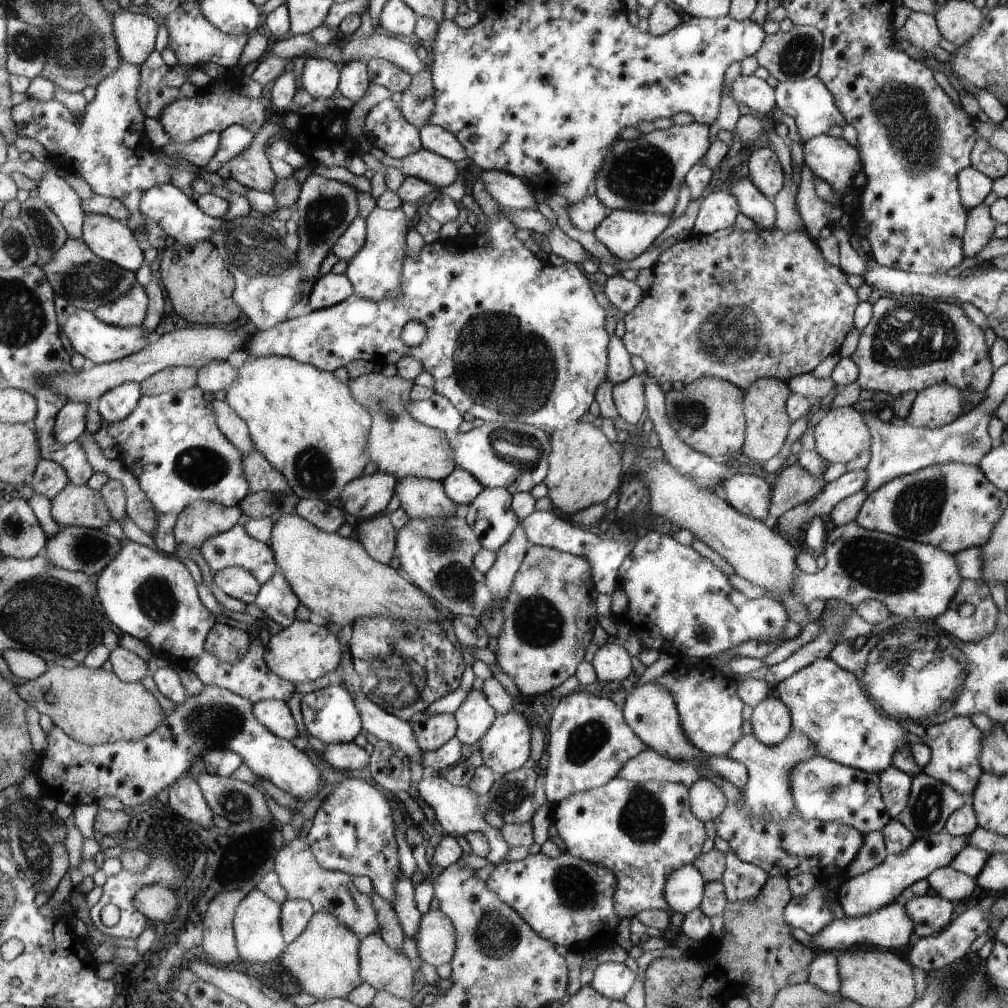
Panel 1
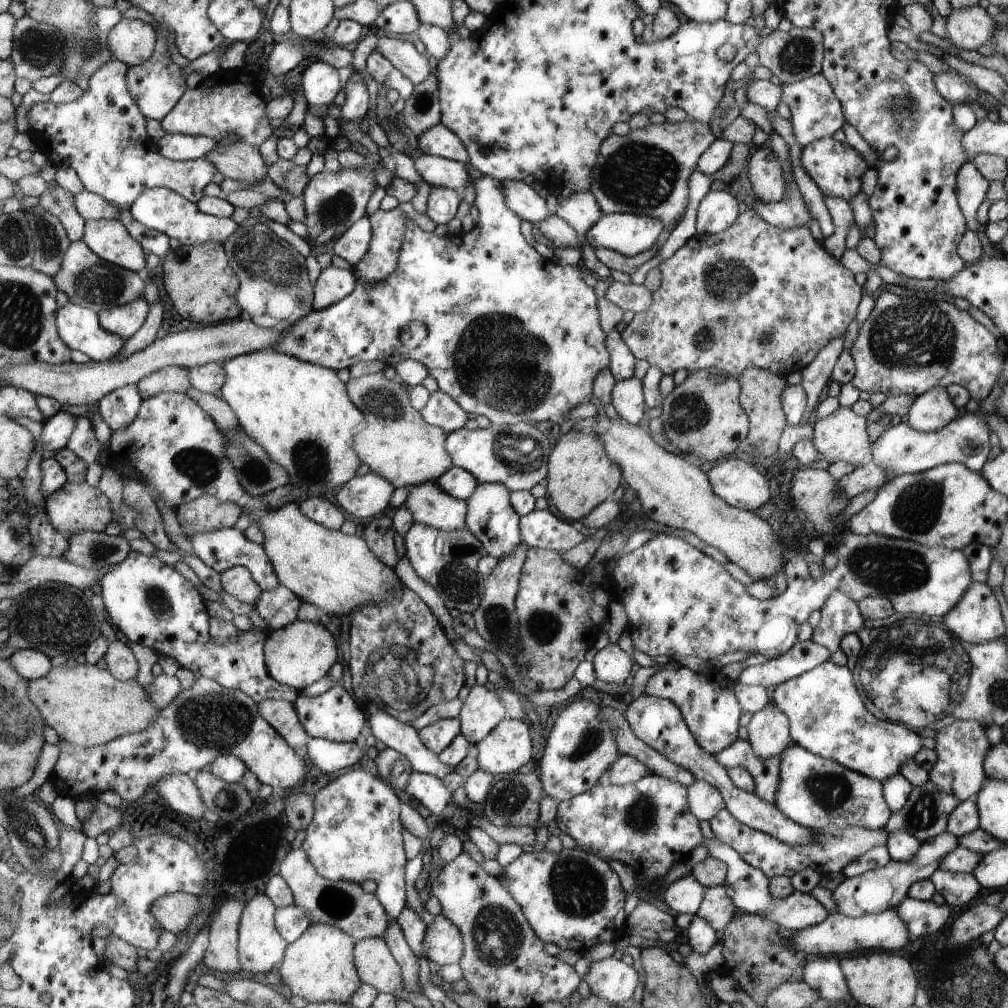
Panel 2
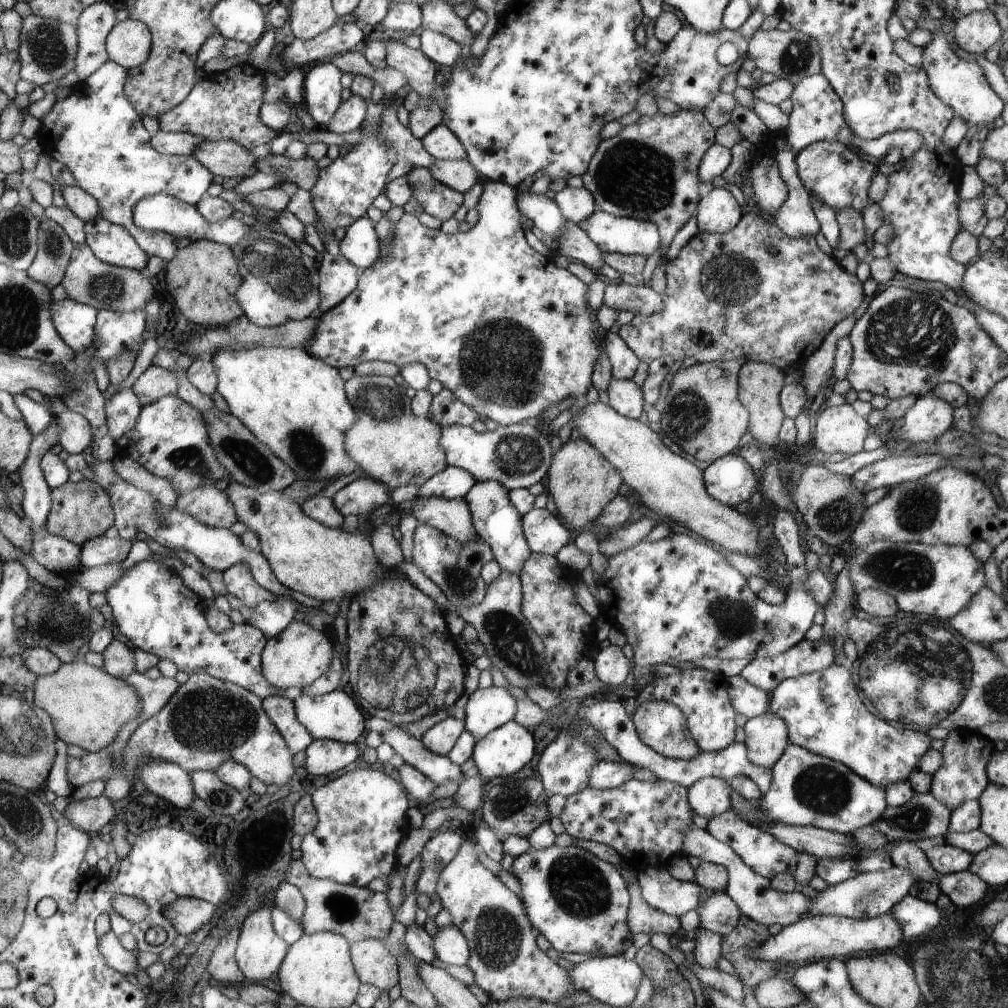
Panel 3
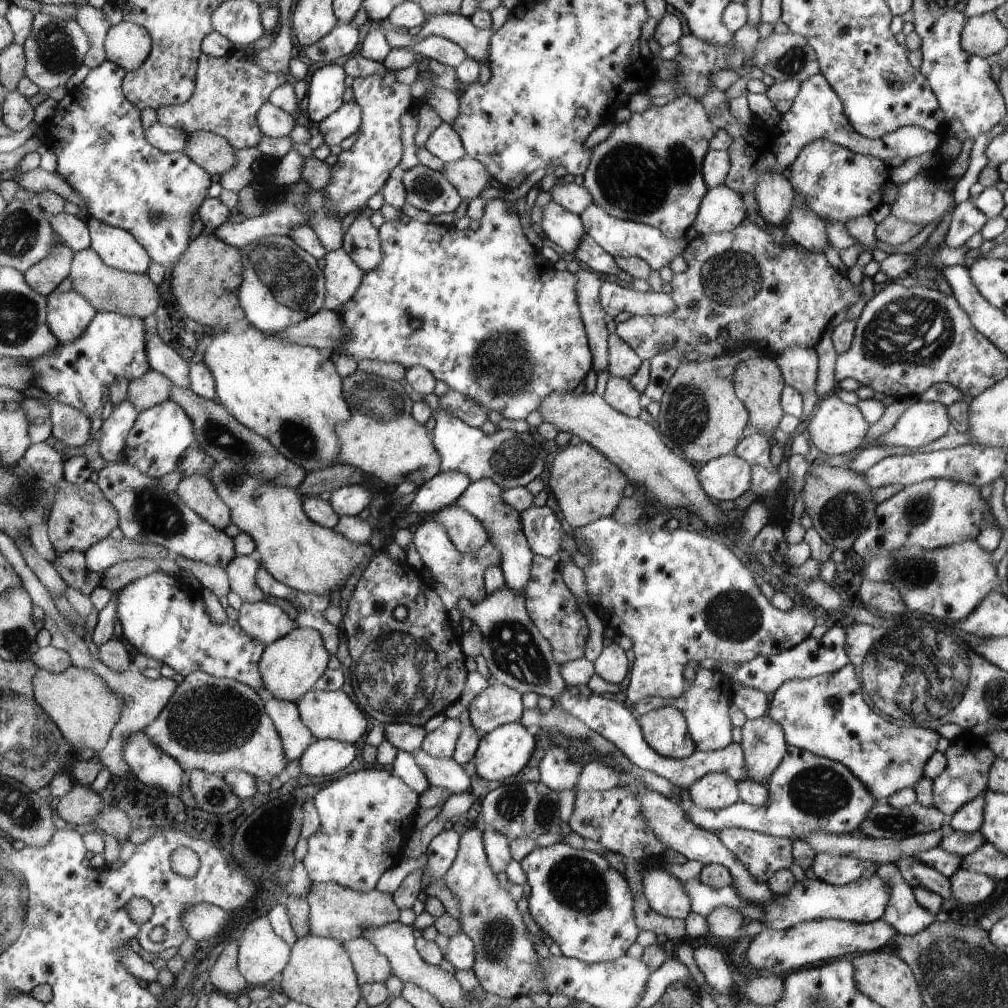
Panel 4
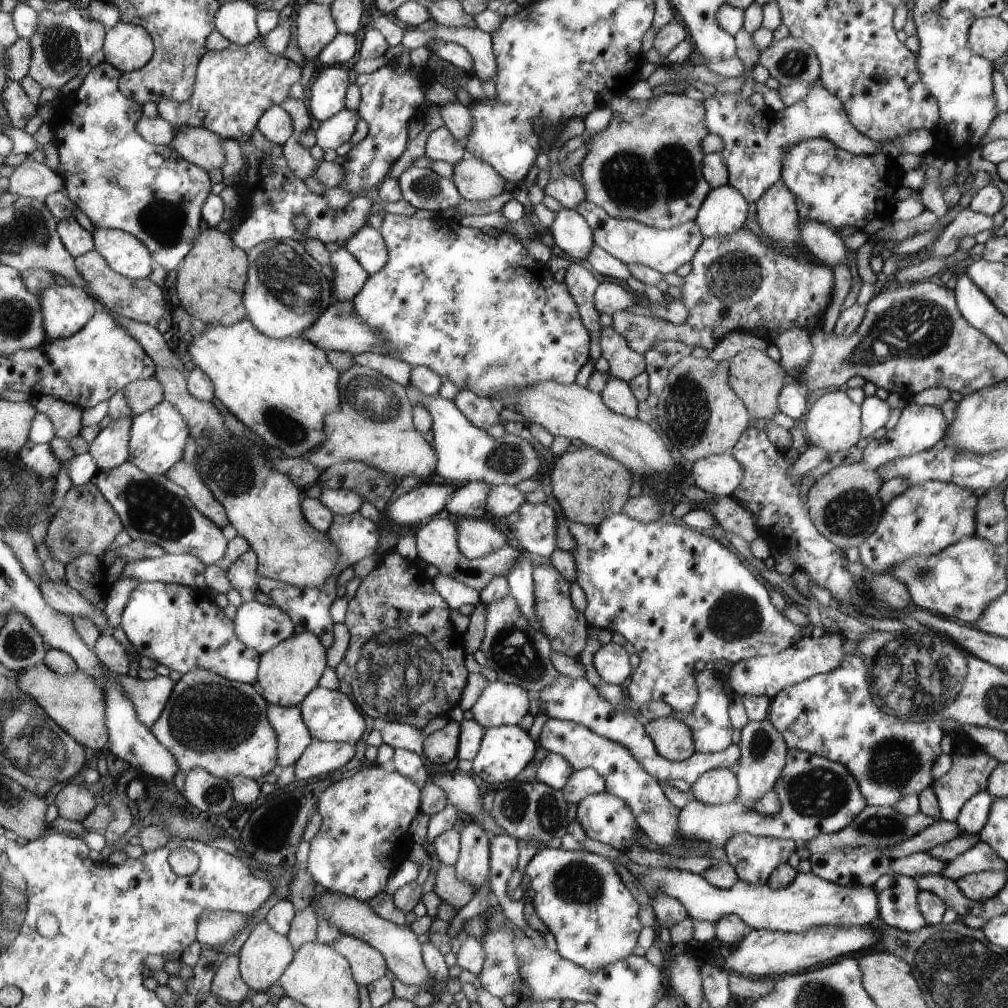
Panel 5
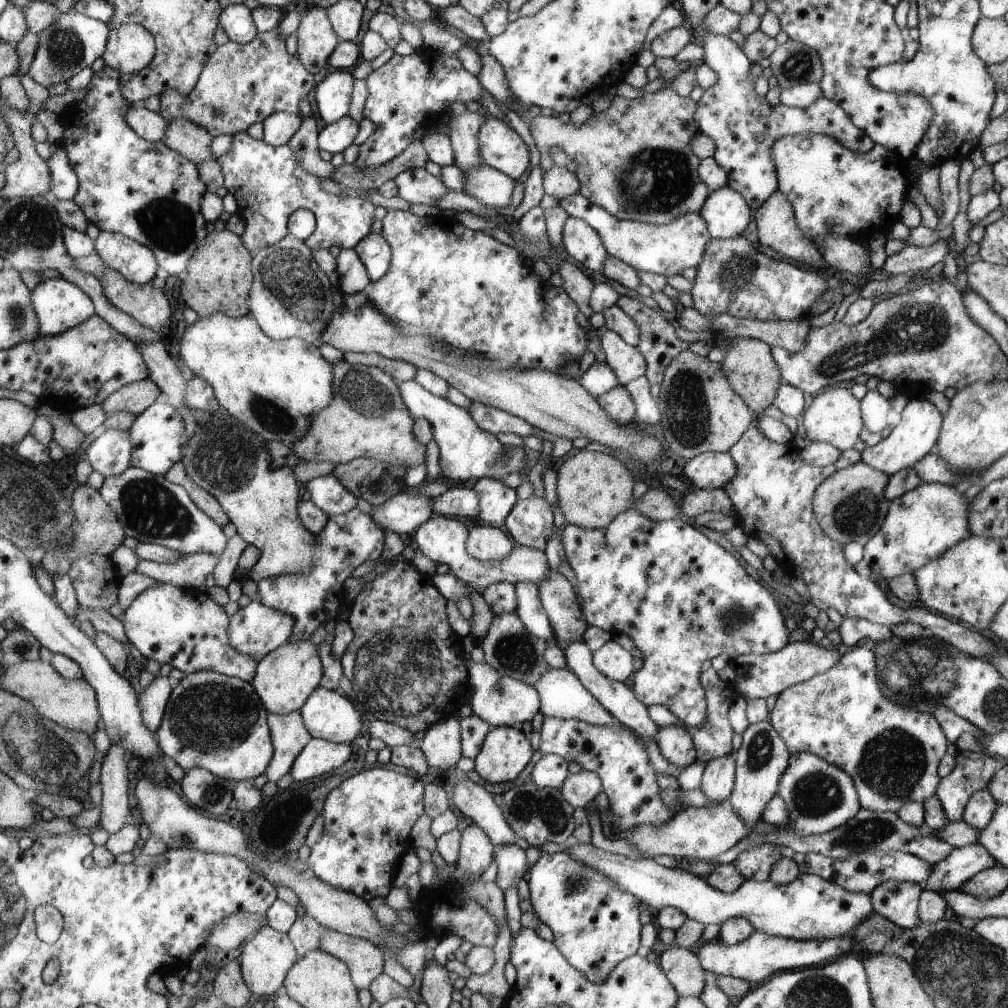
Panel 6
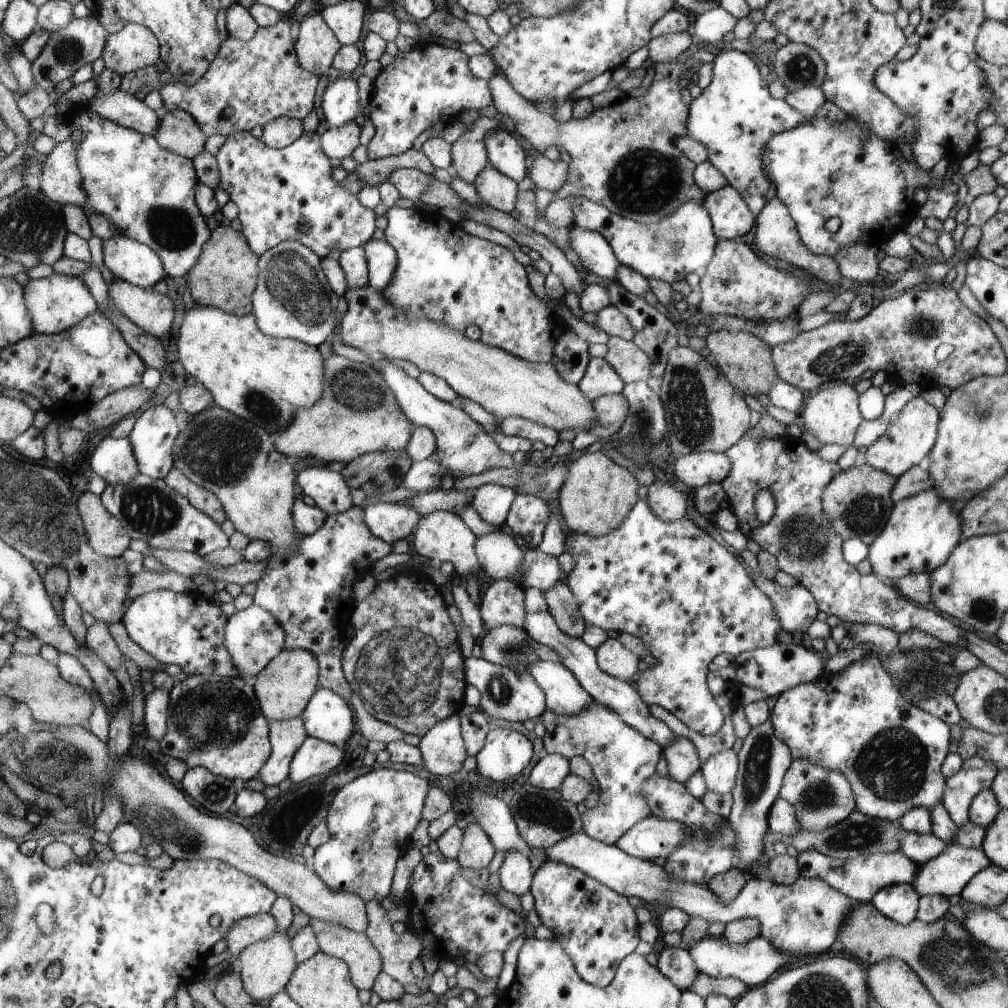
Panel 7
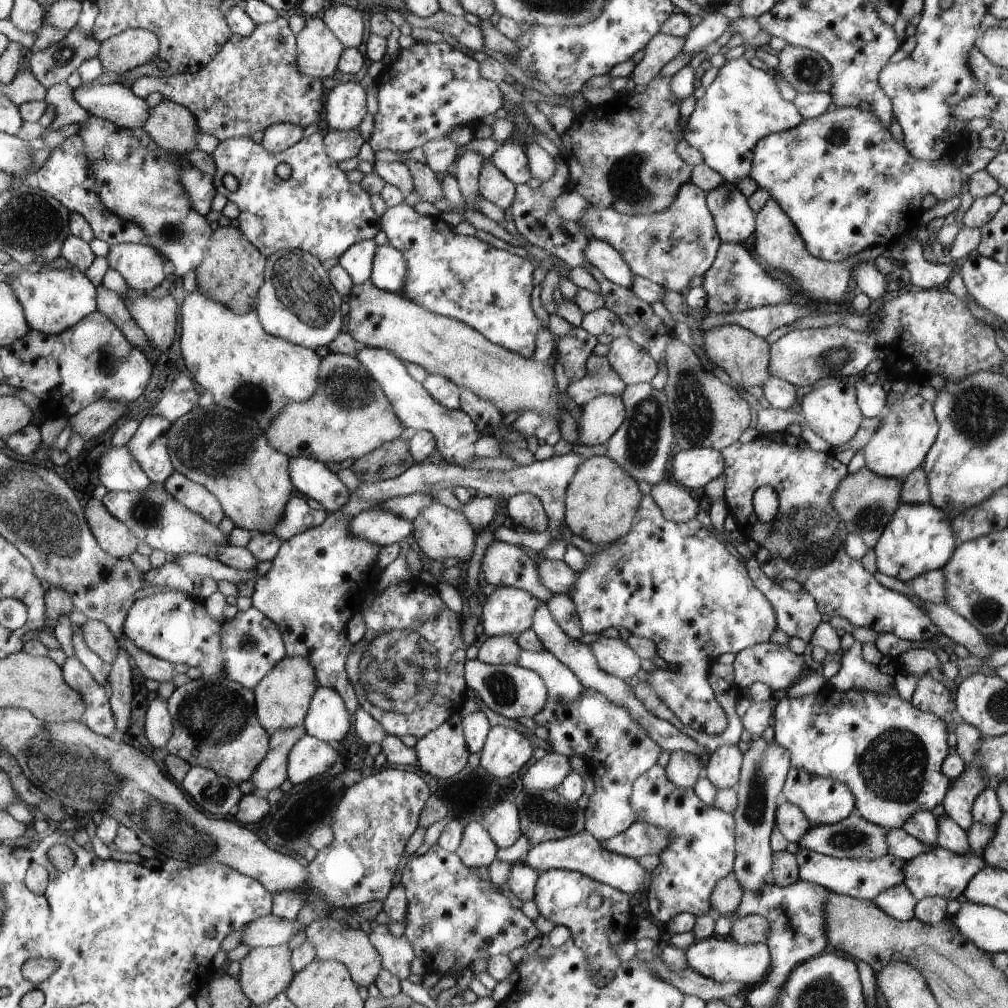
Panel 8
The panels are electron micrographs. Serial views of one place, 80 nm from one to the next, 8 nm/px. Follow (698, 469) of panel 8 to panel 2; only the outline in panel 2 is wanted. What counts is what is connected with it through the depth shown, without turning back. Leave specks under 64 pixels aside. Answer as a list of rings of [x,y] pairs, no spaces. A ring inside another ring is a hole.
[[[728,457],[707,472],[712,490],[737,509],[755,513],[770,498],[768,479],[752,464]]]

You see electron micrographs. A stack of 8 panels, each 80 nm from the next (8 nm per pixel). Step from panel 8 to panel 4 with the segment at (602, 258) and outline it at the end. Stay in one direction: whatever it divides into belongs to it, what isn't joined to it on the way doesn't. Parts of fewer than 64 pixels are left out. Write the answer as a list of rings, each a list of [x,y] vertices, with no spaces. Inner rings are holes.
[[[551,200],[541,208],[543,217],[539,222],[544,234],[554,244],[558,244],[571,258],[578,248],[579,238],[586,235],[580,215],[564,210],[559,204]]]

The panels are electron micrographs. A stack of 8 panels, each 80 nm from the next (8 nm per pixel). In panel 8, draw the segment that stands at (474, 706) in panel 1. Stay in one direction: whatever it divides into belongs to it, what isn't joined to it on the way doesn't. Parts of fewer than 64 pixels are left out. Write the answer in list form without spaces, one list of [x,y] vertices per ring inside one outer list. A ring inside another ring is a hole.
[[[466,660],[464,666],[464,678],[469,688],[478,692],[484,704],[506,718],[518,720],[522,716],[533,718],[545,708],[549,694],[547,685],[536,671],[525,669],[520,665],[491,665],[481,660]]]

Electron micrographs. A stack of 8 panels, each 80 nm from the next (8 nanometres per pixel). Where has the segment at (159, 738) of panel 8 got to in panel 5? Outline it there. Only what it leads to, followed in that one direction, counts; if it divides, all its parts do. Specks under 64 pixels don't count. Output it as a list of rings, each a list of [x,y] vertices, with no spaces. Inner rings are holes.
[[[111,671],[108,674],[112,674],[116,682],[124,684],[124,694],[128,694],[128,698],[132,698],[132,702],[135,703],[140,722],[150,728],[154,726],[174,691],[175,683],[169,677],[160,675],[153,680],[142,680],[128,674],[118,676]]]

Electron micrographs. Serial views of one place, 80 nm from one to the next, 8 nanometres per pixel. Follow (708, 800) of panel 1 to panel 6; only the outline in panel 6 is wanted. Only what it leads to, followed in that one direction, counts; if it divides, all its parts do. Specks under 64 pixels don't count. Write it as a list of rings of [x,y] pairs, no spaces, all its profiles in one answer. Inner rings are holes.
[[[734,755],[708,760],[700,784],[700,791],[704,792],[704,796],[708,796],[714,802],[727,801],[734,790],[736,766]]]

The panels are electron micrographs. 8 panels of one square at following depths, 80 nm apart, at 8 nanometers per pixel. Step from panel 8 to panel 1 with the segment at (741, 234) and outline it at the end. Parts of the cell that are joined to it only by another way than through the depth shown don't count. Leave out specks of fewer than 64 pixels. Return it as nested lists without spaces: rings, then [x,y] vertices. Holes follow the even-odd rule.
[[[715,191],[702,199],[693,232],[709,235],[738,223],[738,203],[730,191]]]

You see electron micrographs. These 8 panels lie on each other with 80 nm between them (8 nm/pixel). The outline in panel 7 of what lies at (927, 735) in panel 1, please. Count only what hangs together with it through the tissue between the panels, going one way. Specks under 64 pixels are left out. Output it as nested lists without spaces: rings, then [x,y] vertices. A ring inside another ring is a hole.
[[[972,756],[963,760],[962,768],[946,779],[942,794],[942,806],[957,826],[970,821],[969,810],[972,800],[984,789],[989,789],[999,770],[988,760]]]

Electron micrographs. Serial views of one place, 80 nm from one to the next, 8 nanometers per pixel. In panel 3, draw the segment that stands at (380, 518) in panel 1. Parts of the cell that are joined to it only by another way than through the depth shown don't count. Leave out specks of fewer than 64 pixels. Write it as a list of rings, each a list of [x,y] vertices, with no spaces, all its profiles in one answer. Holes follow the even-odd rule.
[[[384,523],[374,529],[369,540],[379,564],[386,569],[398,569],[404,560],[400,543],[392,534],[393,526]]]

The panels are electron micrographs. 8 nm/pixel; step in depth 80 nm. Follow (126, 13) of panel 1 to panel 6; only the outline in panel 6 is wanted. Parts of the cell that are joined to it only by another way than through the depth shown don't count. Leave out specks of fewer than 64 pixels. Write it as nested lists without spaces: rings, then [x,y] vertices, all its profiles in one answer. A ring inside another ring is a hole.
[[[124,24],[110,30],[102,60],[105,66],[124,74],[141,72],[156,56],[156,42],[150,31],[138,24]]]

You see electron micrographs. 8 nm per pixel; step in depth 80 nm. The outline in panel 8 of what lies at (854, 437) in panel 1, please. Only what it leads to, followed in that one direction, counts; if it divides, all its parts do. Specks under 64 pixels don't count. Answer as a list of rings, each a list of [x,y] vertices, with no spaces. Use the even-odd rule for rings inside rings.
[[[842,378],[834,384],[816,388],[806,394],[802,398],[801,414],[814,434],[830,444],[831,450],[846,444],[848,440],[852,440],[864,417],[857,403],[854,382]]]

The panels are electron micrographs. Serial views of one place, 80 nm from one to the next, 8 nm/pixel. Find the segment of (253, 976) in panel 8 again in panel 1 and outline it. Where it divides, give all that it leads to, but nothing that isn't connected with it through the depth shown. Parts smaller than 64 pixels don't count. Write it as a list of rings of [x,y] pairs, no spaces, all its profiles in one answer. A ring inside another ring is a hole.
[[[256,888],[252,889],[239,902],[235,912],[235,939],[240,956],[248,964],[266,964],[277,962],[286,950],[286,942],[282,931],[283,903],[271,895],[264,894]]]

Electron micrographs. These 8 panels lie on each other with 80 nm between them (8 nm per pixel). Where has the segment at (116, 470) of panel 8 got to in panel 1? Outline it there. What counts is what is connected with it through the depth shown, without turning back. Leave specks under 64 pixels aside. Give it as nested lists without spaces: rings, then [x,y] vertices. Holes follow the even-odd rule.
[[[123,382],[104,392],[99,398],[95,410],[99,412],[102,420],[118,422],[136,408],[141,396],[141,383]]]

